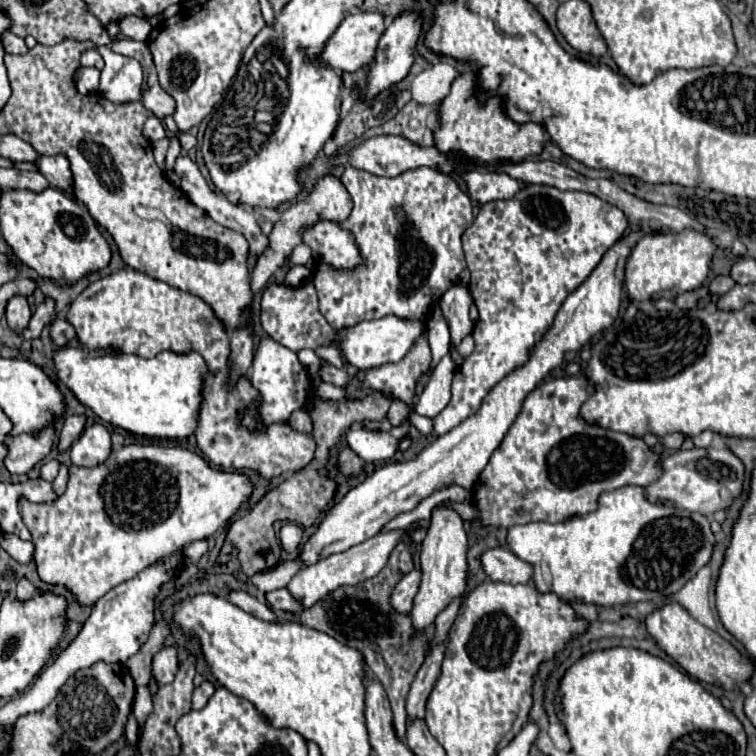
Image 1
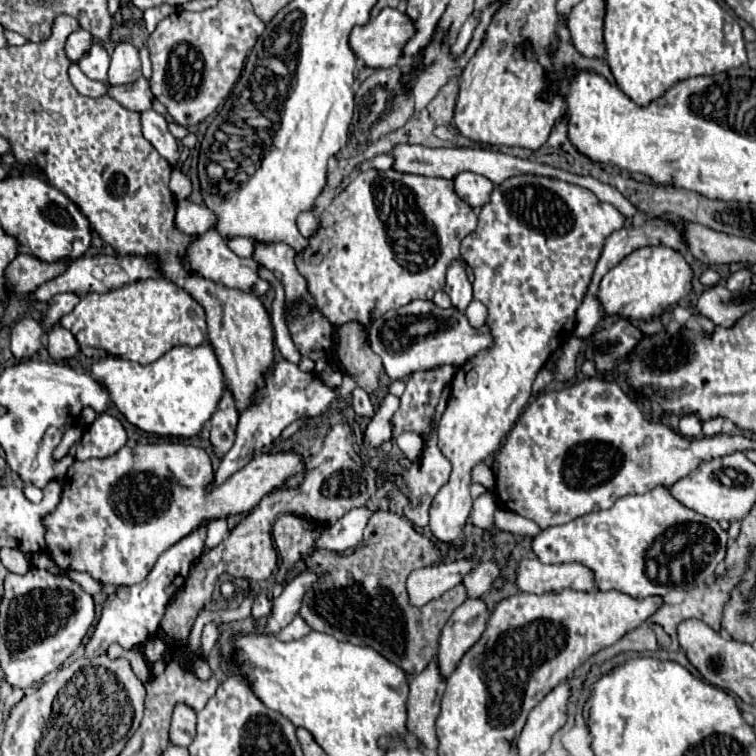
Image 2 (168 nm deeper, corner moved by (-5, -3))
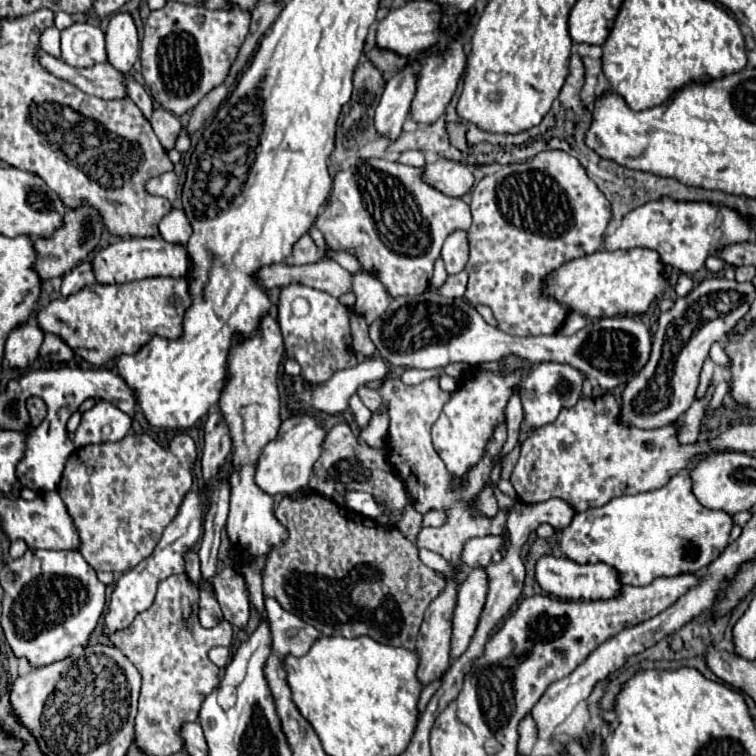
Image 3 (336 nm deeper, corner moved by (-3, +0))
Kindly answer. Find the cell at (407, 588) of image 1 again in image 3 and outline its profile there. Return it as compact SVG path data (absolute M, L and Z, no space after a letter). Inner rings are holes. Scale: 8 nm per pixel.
M483 536L483 538L471 538L465 548L461 562L467 568L477 568L477 566L489 566L491 556L505 546L505 536Z

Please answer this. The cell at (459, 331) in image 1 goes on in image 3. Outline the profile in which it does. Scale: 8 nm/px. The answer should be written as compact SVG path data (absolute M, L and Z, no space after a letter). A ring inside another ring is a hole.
M455 230L455 234L449 234L441 256L445 260L445 268L449 274L457 274L465 268L469 260L469 242L467 242L467 230Z

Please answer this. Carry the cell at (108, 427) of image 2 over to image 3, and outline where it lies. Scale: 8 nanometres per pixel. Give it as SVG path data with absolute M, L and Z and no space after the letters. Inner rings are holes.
M97 402L81 418L79 428L73 434L77 448L99 442L117 442L131 428L131 418L111 402Z

